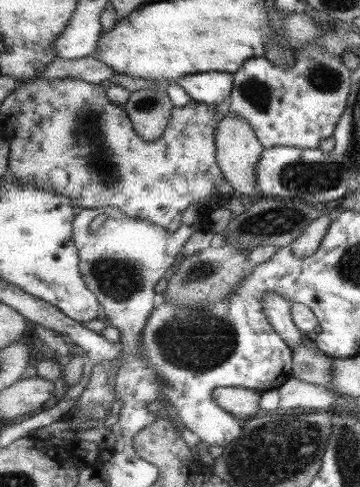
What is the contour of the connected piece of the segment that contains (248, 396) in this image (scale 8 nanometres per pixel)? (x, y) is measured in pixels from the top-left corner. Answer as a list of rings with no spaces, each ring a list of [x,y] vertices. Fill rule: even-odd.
[[[236,386],[219,387],[211,391],[211,396],[224,411],[233,415],[235,419],[244,419],[246,415],[257,415],[260,412],[258,407],[260,391]]]

